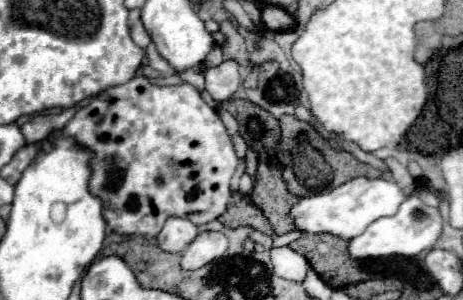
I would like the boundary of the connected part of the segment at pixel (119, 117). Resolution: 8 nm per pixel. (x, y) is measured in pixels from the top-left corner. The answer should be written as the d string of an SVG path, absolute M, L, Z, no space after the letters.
M145 76L131 78L121 86L101 92L93 102L81 108L63 128L65 134L95 152L91 158L91 194L103 200L103 216L117 234L139 234L153 238L171 216L189 218L195 224L207 224L227 210L231 198L229 182L237 170L237 156L231 138L217 112L189 84L153 86Z

